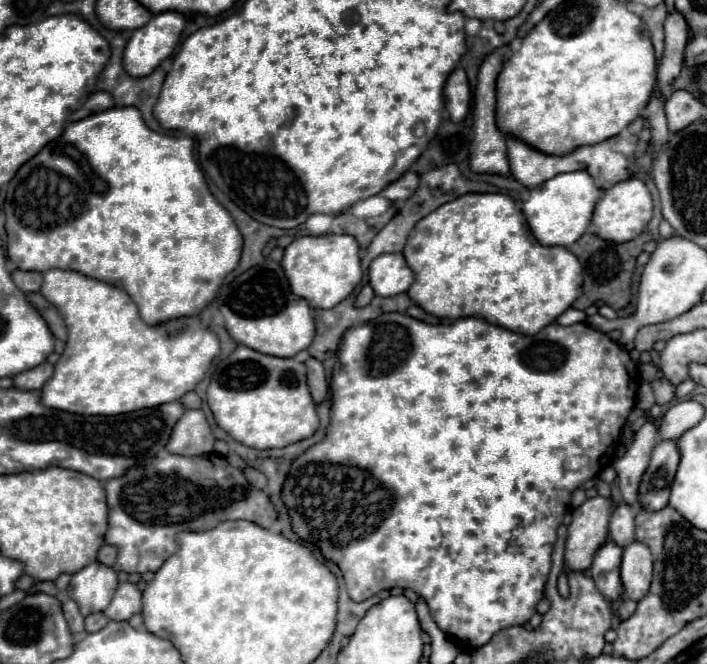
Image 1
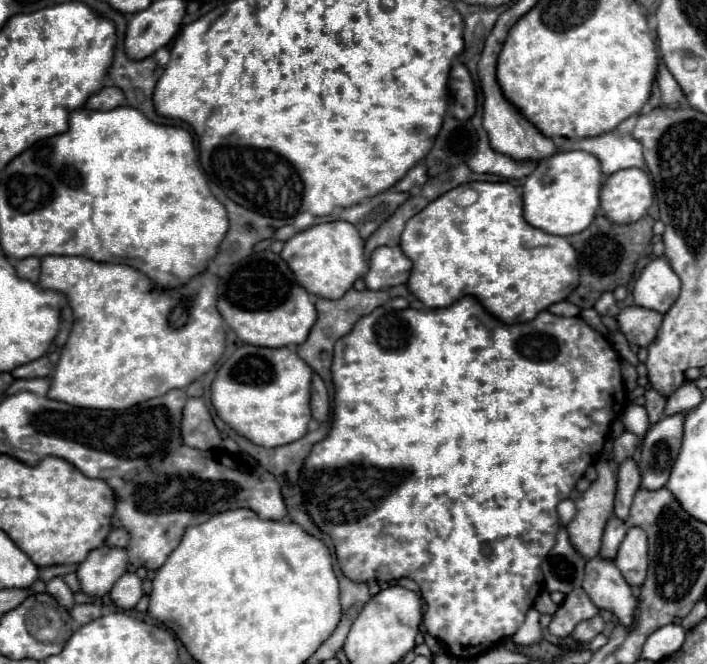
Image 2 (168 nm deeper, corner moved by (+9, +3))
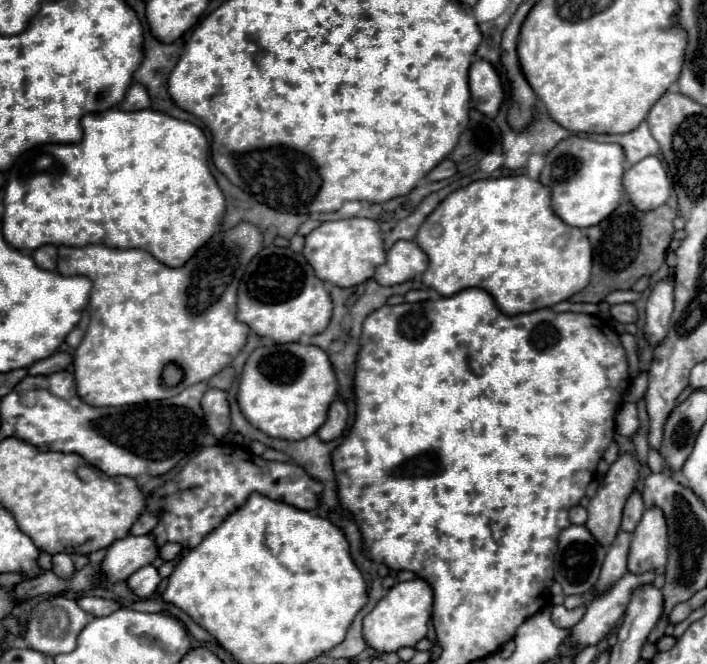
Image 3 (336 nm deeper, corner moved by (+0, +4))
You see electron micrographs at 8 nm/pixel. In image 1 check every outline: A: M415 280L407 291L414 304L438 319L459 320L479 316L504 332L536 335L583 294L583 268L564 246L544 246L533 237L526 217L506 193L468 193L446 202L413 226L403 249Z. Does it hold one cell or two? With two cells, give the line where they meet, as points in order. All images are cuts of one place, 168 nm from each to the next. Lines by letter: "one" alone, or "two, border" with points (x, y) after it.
A: one

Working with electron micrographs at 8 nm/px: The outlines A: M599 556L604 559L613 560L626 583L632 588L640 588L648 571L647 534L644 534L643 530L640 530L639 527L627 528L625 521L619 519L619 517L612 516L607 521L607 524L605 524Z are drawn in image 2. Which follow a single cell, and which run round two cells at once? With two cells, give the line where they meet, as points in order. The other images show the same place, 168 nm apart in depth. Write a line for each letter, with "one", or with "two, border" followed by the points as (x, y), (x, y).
A: two, border (628, 528), (616, 550), (613, 560)

